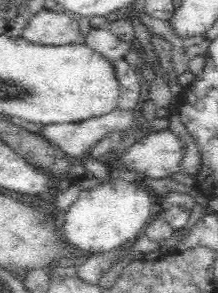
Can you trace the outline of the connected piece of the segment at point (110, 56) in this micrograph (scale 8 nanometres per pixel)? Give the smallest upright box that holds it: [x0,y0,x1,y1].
[84,25,130,61]

